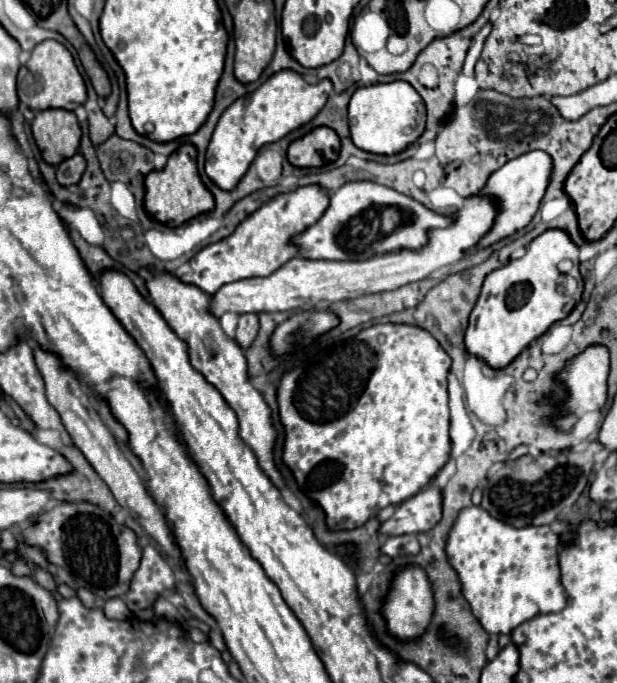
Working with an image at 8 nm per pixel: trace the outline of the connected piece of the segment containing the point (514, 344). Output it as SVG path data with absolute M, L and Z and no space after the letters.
M553 228L537 236L523 258L511 260L507 266L493 270L485 278L479 300L469 316L469 328L465 334L467 352L483 358L491 368L505 368L531 340L547 332L555 320L567 316L563 310L567 300L557 294L557 278L563 273L575 276L577 292L581 296L584 281L579 266L579 248L567 232Z

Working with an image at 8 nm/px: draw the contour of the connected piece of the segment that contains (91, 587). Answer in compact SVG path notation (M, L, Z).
M69 502L55 506L53 510L41 512L33 518L35 526L23 530L27 544L41 548L49 562L63 566L77 588L87 588L99 600L109 600L115 596L125 596L133 574L141 562L141 546L137 534L119 524L103 508L87 502Z

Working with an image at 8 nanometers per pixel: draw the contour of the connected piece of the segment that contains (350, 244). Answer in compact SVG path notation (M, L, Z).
M347 182L337 192L331 194L331 206L323 214L323 218L319 218L313 226L309 226L307 230L293 236L291 242L297 246L299 256L311 258L311 260L367 260L375 254L395 252L395 250L403 250L403 248L417 250L417 248L425 246L427 232L431 228L443 228L449 222L451 222L449 218L425 208L421 202L417 202L393 188L381 186L377 182Z

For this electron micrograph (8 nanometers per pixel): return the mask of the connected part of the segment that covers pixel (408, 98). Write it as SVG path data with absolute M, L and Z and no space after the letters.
M405 80L361 86L349 102L349 130L357 148L373 154L397 154L413 144L425 130L423 98Z

